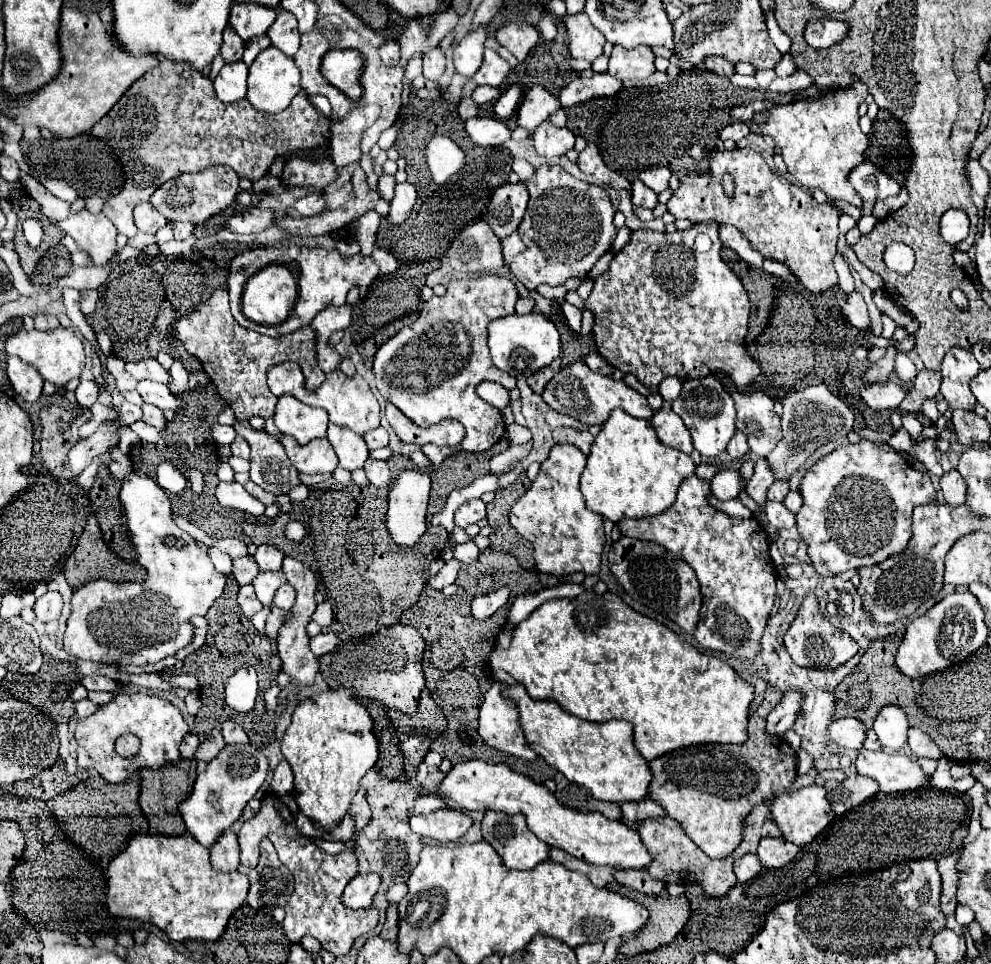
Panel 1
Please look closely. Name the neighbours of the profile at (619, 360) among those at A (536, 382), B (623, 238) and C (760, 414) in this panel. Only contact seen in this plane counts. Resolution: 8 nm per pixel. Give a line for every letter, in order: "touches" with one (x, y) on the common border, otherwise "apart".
A: apart
B: touches (625, 244)
C: touches (746, 389)

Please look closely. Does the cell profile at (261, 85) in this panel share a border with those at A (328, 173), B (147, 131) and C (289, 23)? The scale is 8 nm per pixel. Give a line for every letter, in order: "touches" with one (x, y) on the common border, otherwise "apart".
A: apart
B: touches (275, 112)
C: touches (281, 51)

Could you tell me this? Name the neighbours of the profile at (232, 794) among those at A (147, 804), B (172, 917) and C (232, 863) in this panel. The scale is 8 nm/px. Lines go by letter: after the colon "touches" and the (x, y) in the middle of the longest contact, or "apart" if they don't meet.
A: touches (182, 801)
B: touches (197, 840)
C: touches (219, 836)

